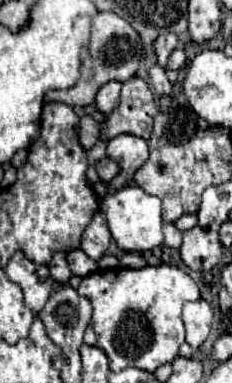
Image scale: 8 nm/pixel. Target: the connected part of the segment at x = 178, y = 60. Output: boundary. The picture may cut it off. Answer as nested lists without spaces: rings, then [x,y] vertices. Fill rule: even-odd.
[[[179,46],[171,56],[169,56],[169,60],[167,60],[167,66],[165,66],[165,70],[179,70],[183,64],[185,64],[185,52],[183,52],[183,48]]]

